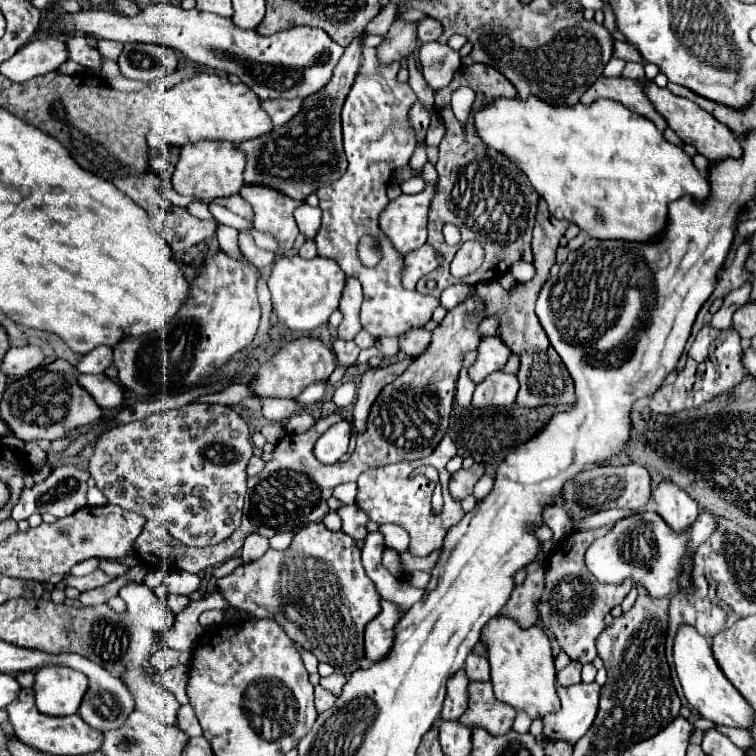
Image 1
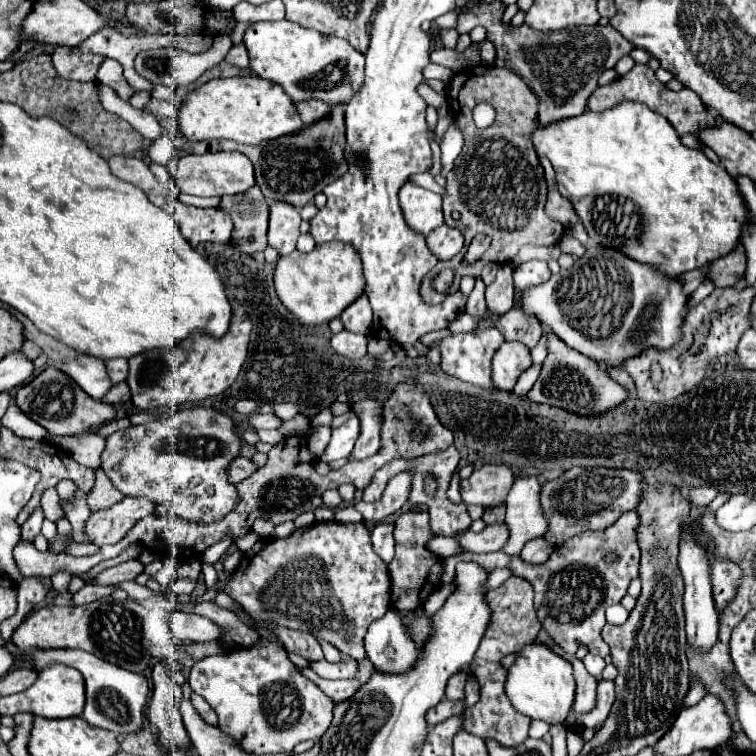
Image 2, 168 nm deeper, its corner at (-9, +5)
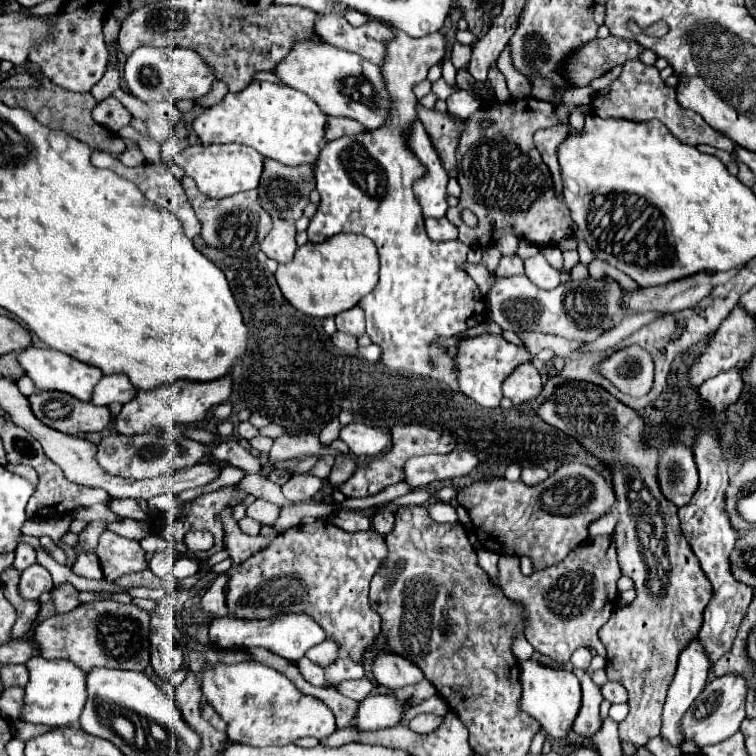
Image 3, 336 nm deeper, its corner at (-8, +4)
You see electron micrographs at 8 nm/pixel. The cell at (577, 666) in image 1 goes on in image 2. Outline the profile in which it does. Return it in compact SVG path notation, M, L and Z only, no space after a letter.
M581 660L573 662L573 672L575 672L575 680L577 680L577 694L575 694L575 704L573 704L573 712L575 714L585 714L589 710L593 710L595 700L597 700L597 678L593 678Z

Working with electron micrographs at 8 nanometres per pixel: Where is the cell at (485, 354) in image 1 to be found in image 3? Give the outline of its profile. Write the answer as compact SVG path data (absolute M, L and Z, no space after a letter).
M532 361L516 367L514 375L508 375L508 379L504 379L502 391L504 391L504 397L512 399L514 405L540 397L542 395L542 377L538 369L532 365Z

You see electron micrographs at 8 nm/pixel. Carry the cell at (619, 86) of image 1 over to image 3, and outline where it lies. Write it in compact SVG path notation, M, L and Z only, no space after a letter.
M628 61L624 63L622 75L610 85L610 91L606 95L598 95L600 103L598 107L594 107L598 117L622 117L622 119L632 119L632 121L650 121L650 119L660 119L674 137L678 137L682 143L686 145L700 145L700 143L710 143L716 149L728 151L732 153L734 143L732 139L728 139L726 135L718 133L716 129L712 129L708 123L704 123L704 119L696 113L692 115L684 115L684 107L680 107L680 103L676 101L676 91L666 87L664 81L660 79L660 73L656 67L648 67L640 61Z

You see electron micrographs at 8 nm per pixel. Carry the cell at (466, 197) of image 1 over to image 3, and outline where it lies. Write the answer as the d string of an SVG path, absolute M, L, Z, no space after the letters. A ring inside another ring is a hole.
M524 97L524 99L512 99L508 103L500 103L498 99L488 99L482 103L482 107L472 113L466 119L466 129L460 135L460 143L456 147L456 159L458 159L458 183L462 187L460 193L460 203L458 207L448 209L446 217L448 221L452 221L458 229L460 229L460 241L466 243L468 247L488 247L492 243L496 243L502 235L512 233L518 239L526 239L538 247L546 247L546 245L558 245L558 241L562 239L562 231L564 237L574 235L576 233L576 223L570 217L570 211L566 207L566 203L558 201L554 197L554 185L552 185L552 177L548 167L542 161L542 171L540 171L540 153L534 147L534 139L532 135L542 129L542 127L550 127L556 125L560 121L568 121L570 115L570 107L556 107L552 103L546 101L538 101L534 97ZM482 119L492 119L494 125L490 129L480 129L478 121ZM462 209L470 209L472 213L476 213L478 217L478 227L466 227L460 219L460 211Z

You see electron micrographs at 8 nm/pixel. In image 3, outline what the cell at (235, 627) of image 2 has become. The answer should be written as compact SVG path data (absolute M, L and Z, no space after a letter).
M362 677L362 679L338 683L336 689L338 689L342 695L346 695L346 697L350 697L350 699L354 699L354 701L362 701L362 699L372 691L372 683L370 683L366 677Z

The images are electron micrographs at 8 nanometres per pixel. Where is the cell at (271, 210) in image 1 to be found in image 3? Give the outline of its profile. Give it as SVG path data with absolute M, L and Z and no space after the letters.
M274 219L274 227L268 233L268 237L262 241L262 251L276 259L278 263L288 263L294 257L296 251L296 227L294 223L288 223L286 219Z

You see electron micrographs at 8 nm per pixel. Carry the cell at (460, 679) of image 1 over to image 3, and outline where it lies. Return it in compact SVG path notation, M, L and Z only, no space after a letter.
M422 713L422 715L416 715L412 721L410 721L410 729L416 731L416 733L430 733L434 731L436 727L440 727L440 723L444 721L444 717L440 715L428 715L428 713Z

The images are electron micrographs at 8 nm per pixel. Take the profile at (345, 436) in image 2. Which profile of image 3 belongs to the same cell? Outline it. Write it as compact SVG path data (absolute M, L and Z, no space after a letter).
M348 423L340 429L340 439L350 447L354 455L378 455L390 445L390 435L378 427L368 427L362 423Z

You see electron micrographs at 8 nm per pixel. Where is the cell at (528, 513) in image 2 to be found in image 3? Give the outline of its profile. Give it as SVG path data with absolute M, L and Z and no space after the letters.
M524 467L520 479L522 479L526 485L536 485L536 483L544 481L546 477L548 477L548 471L542 469L542 467Z

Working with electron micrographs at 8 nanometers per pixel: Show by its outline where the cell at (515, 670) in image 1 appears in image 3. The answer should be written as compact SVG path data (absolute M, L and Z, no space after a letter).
M528 659L520 663L520 685L522 685L520 709L532 715L552 739L566 737L580 709L580 683L576 675L572 671L544 667L538 661Z

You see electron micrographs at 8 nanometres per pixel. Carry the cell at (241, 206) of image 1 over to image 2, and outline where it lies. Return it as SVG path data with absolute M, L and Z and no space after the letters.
M257 186L243 194L221 198L219 208L233 220L231 246L235 250L241 250L243 254L255 254L267 248L269 204Z

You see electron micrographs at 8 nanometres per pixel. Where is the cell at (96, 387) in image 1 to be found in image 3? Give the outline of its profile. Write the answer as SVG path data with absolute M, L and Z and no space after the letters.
M28 347L22 353L18 353L20 365L26 369L26 375L36 383L36 389L54 389L54 391L64 391L70 393L82 401L92 399L92 391L96 383L102 379L102 371L92 365L84 365L76 359L72 359L66 353L54 351L54 349L38 349L38 347Z

